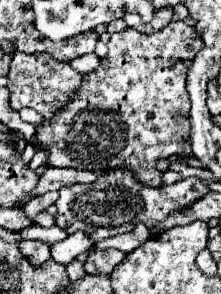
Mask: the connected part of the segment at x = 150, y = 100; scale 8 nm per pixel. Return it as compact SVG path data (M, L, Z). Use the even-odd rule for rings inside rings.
M172 21L170 25L166 25L166 29L160 29L160 31L154 31L150 35L144 35L136 29L124 29L120 33L112 33L110 41L108 41L108 55L102 59L102 65L88 73L84 79L84 87L74 95L72 103L60 111L56 117L52 117L50 121L44 119L44 125L42 127L36 127L36 139L42 143L42 147L46 147L50 151L50 157L48 157L48 165L52 167L74 167L74 169L90 169L90 171L98 171L98 169L116 169L116 167L126 167L134 173L134 177L138 181L142 181L144 185L148 187L160 187L160 181L162 181L162 173L156 169L156 161L162 159L162 157L168 157L168 155L180 155L180 157L194 157L192 153L192 141L190 141L190 101L188 101L188 91L186 91L186 73L188 73L188 67L196 55L196 51L202 47L202 43L198 41L198 37L194 35L194 29L190 25L186 25L184 21Z

